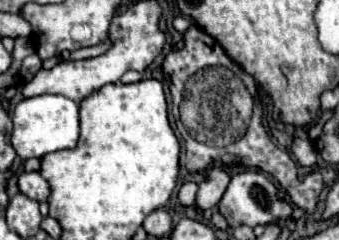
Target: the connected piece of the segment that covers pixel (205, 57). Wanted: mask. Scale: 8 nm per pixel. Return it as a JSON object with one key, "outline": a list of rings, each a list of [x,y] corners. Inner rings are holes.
{"outline":[[[191,24],[191,26],[185,30],[185,34],[183,34],[183,42],[185,42],[185,46],[183,46],[181,50],[173,50],[173,52],[169,52],[169,54],[165,56],[165,60],[163,60],[163,72],[167,74],[167,84],[169,84],[172,102],[174,104],[172,111],[177,120],[179,120],[179,106],[183,100],[185,82],[187,82],[187,78],[189,78],[191,74],[195,74],[195,72],[201,70],[201,68],[221,64],[221,66],[233,70],[233,72],[235,72],[235,74],[247,84],[247,88],[249,88],[251,92],[255,92],[255,88],[257,88],[255,80],[253,80],[249,74],[245,74],[243,68],[237,66],[237,64],[225,54],[225,50],[221,48],[221,44],[219,44],[215,38],[211,38],[205,30],[201,30],[197,24]]]}

